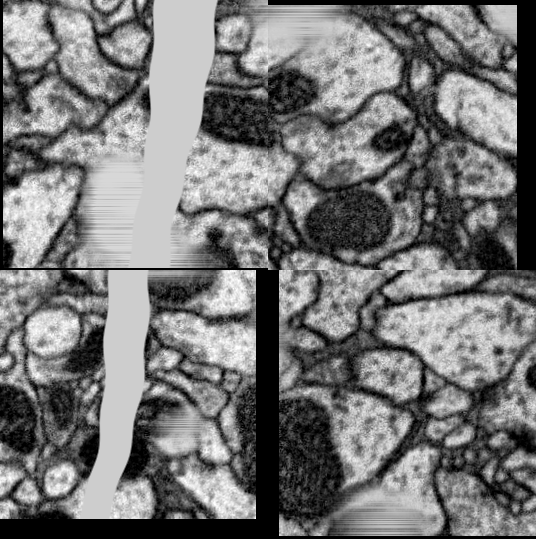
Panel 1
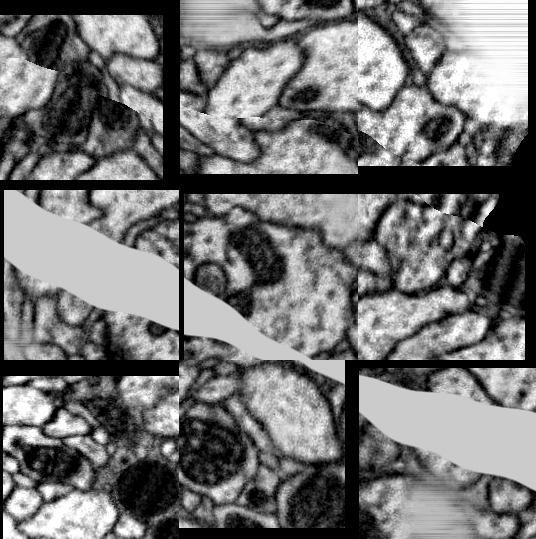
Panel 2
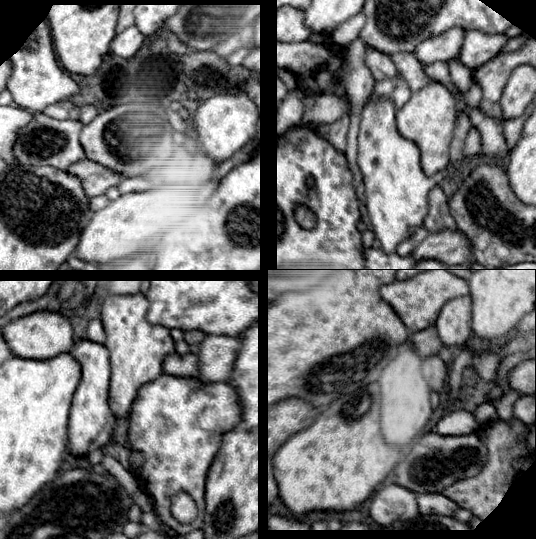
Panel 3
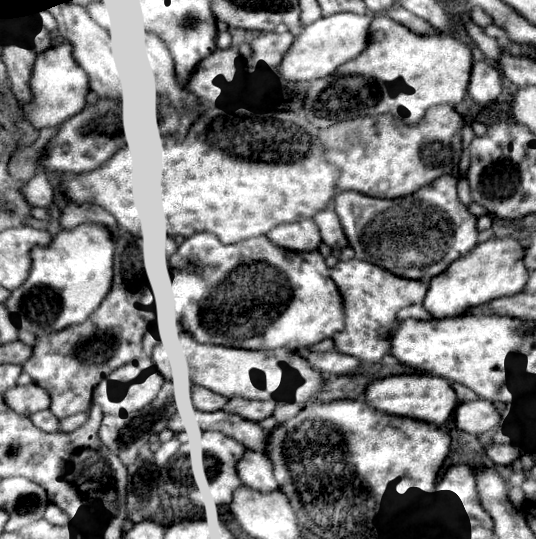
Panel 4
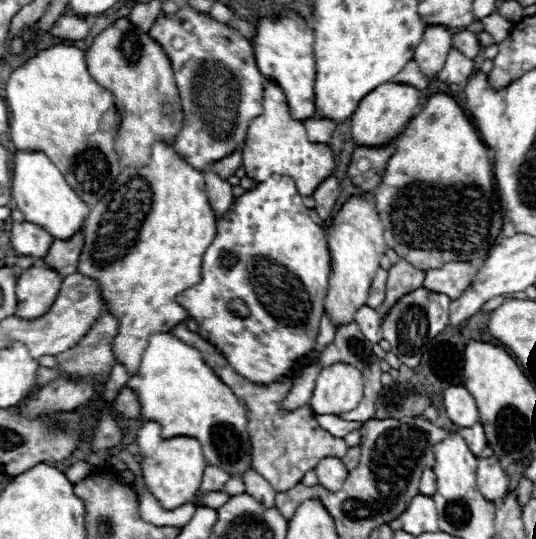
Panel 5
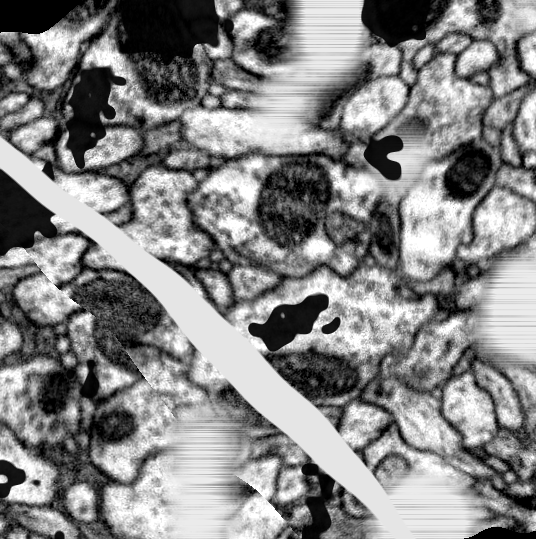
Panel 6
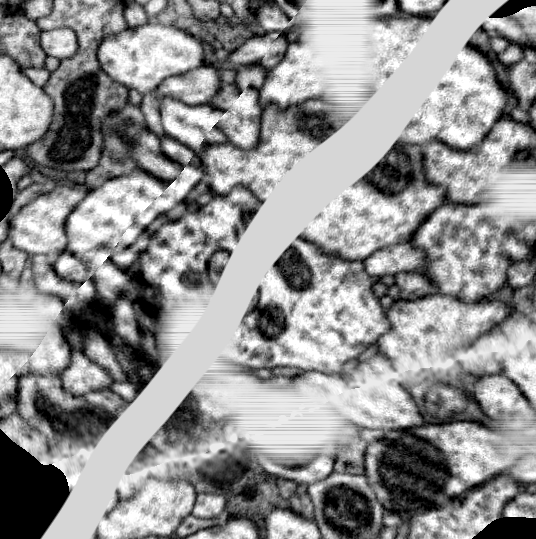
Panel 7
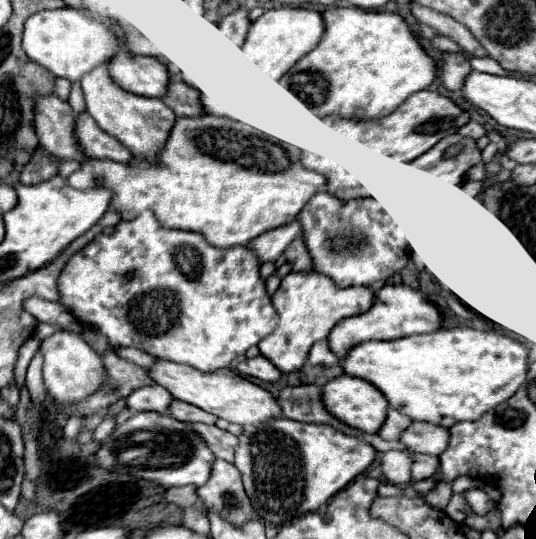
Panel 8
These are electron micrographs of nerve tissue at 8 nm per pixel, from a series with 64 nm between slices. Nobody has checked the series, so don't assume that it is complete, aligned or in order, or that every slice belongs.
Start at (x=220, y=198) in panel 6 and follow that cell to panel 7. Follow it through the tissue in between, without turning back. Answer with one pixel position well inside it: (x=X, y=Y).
(x=309, y=313)

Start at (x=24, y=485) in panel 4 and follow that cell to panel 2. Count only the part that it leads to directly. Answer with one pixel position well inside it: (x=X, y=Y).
(x=24, y=503)

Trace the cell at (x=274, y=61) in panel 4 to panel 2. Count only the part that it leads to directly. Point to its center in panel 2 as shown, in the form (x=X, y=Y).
(x=211, y=63)

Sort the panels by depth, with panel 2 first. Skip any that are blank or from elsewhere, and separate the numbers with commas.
2, 7, 3, 8, 5, 1, 6, 4

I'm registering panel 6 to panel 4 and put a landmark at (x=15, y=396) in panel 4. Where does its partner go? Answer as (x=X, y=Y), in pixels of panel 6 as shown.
(x=494, y=59)

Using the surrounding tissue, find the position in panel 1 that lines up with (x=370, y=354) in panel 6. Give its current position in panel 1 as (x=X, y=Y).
(x=119, y=120)

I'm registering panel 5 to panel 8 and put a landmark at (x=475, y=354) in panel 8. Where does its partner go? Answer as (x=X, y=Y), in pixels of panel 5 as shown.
(x=340, y=3)

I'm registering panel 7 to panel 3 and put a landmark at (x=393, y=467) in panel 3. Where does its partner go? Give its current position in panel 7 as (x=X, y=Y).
(x=385, y=16)

